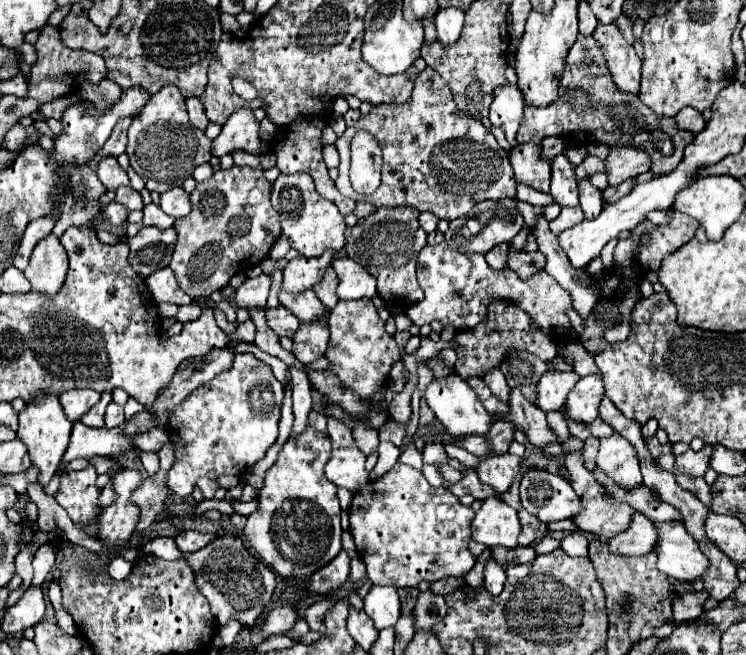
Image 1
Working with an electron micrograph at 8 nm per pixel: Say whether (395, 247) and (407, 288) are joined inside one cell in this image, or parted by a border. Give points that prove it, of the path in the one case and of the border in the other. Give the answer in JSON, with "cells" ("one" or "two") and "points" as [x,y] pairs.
{"cells":"one","points":[[395,270]]}

